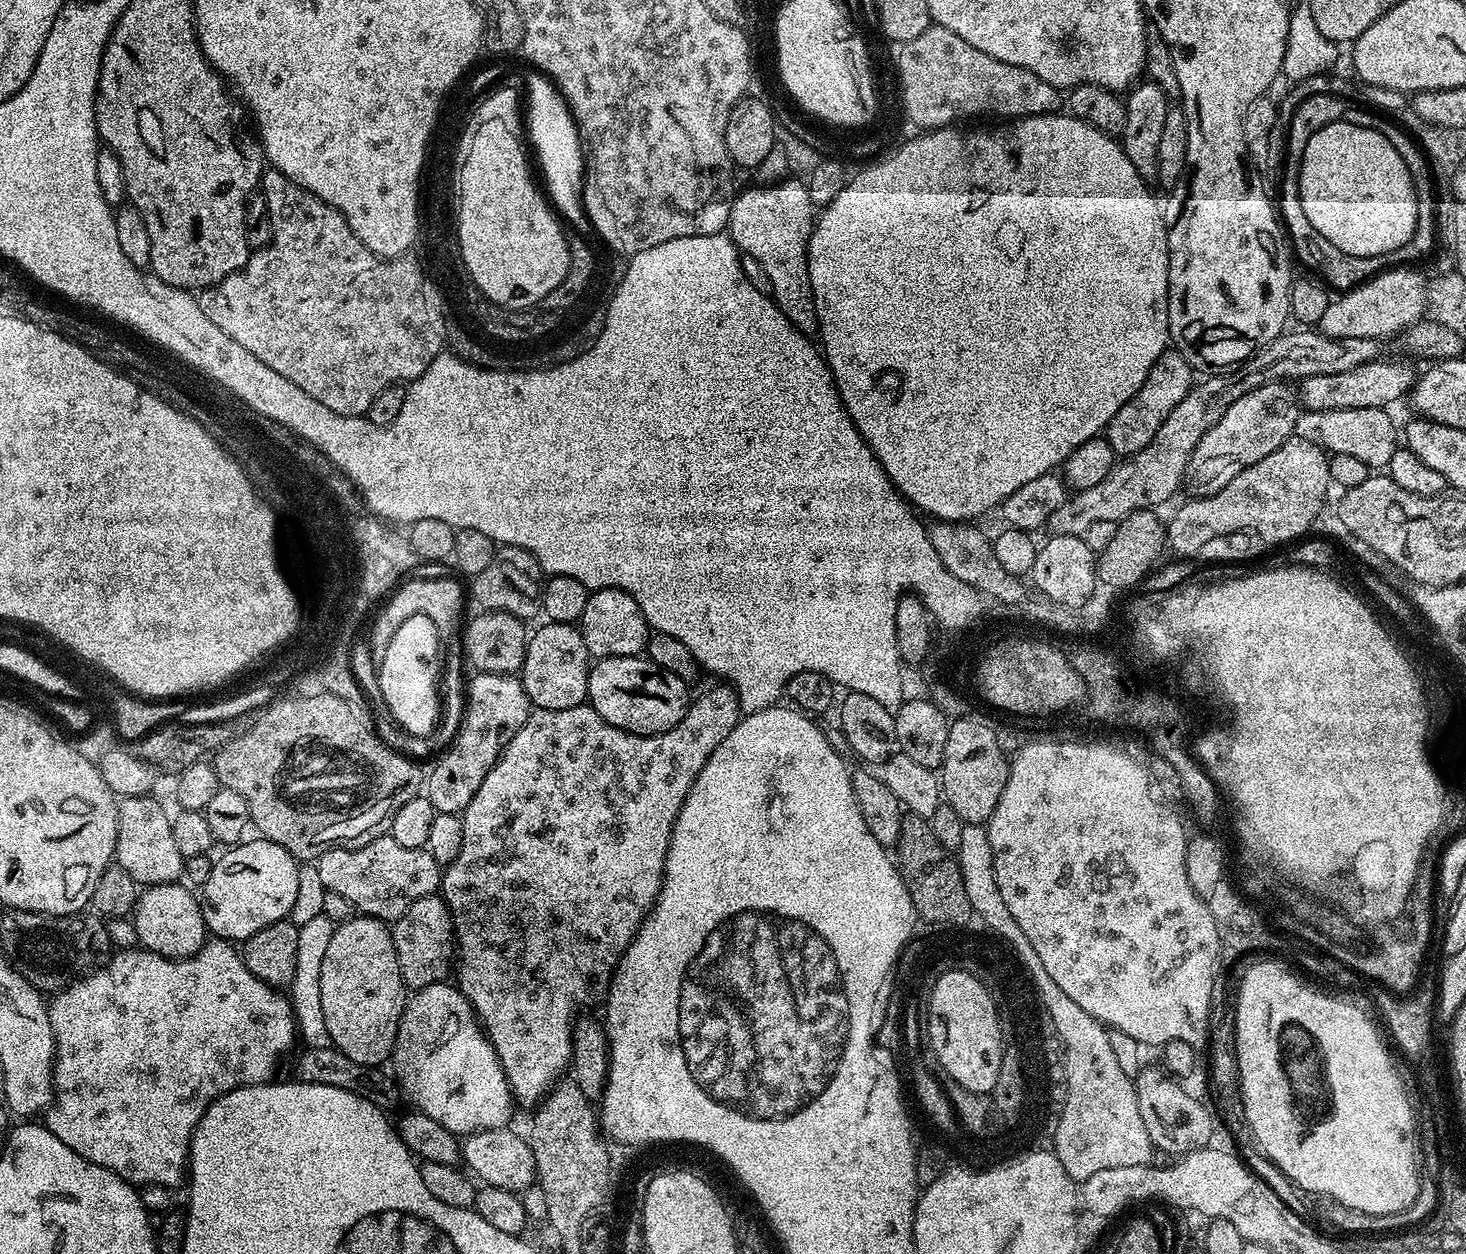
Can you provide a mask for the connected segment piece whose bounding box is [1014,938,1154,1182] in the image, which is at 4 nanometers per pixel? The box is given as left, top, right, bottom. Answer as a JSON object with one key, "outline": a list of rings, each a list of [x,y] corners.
{"outline":[[[1024,940],[1024,954],[1014,954],[1015,959],[1024,956],[1024,965],[1033,985],[1043,989],[1047,997],[1048,1008],[1057,1015],[1061,1023],[1061,1032],[1065,1033],[1068,1044],[1069,1067],[1072,1073],[1071,1100],[1065,1112],[1064,1123],[1059,1124],[1054,1153],[1062,1166],[1074,1181],[1082,1182],[1098,1170],[1110,1170],[1114,1166],[1138,1166],[1153,1159],[1154,1149],[1150,1134],[1146,1134],[1146,1125],[1142,1123],[1142,1114],[1138,1114],[1138,1098],[1133,1077],[1127,1076],[1118,1066],[1118,1057],[1110,1047],[1108,1028],[1101,1024],[1078,1002],[1066,998],[1058,990],[1058,982],[1046,974],[1034,946]]]}

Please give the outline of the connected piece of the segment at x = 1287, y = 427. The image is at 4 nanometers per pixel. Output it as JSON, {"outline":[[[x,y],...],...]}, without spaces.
{"outline":[[[1273,382],[1256,387],[1227,408],[1222,418],[1202,436],[1194,448],[1185,472],[1186,488],[1191,495],[1213,496],[1246,470],[1266,458],[1295,433],[1302,406],[1287,383]]]}

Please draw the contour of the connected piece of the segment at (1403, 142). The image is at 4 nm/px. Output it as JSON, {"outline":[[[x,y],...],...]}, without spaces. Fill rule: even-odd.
{"outline":[[[1394,122],[1388,128],[1387,138],[1391,144],[1398,150],[1398,154],[1404,152],[1402,162],[1406,162],[1406,166],[1410,170],[1413,181],[1418,185],[1416,190],[1416,202],[1420,206],[1420,215],[1418,217],[1418,231],[1412,235],[1410,242],[1406,242],[1406,246],[1402,246],[1393,252],[1387,252],[1381,256],[1356,256],[1353,252],[1343,252],[1338,250],[1338,246],[1334,246],[1334,242],[1322,238],[1322,234],[1318,234],[1310,222],[1306,218],[1306,214],[1302,210],[1302,198],[1300,197],[1300,182],[1296,178],[1285,178],[1280,184],[1280,200],[1278,196],[1278,216],[1282,221],[1282,227],[1286,233],[1287,239],[1290,241],[1291,251],[1294,253],[1295,259],[1300,260],[1309,268],[1309,273],[1315,274],[1329,289],[1347,290],[1357,288],[1360,284],[1364,284],[1367,280],[1371,280],[1373,276],[1377,276],[1380,272],[1386,272],[1390,268],[1397,266],[1412,266],[1417,262],[1424,262],[1428,255],[1436,248],[1436,196],[1432,193],[1432,172],[1428,169],[1430,160],[1425,155],[1424,148],[1414,139],[1411,140],[1401,129],[1399,123]]]}

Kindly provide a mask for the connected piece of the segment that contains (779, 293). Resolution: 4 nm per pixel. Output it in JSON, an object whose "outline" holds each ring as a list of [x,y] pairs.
{"outline":[[[785,178],[765,183],[765,188],[748,188],[732,201],[726,229],[741,253],[757,260],[770,278],[773,300],[790,318],[799,332],[812,338],[819,333],[820,323],[814,306],[814,294],[808,273],[808,239],[814,223],[814,205],[810,202],[807,183],[803,179]]]}

